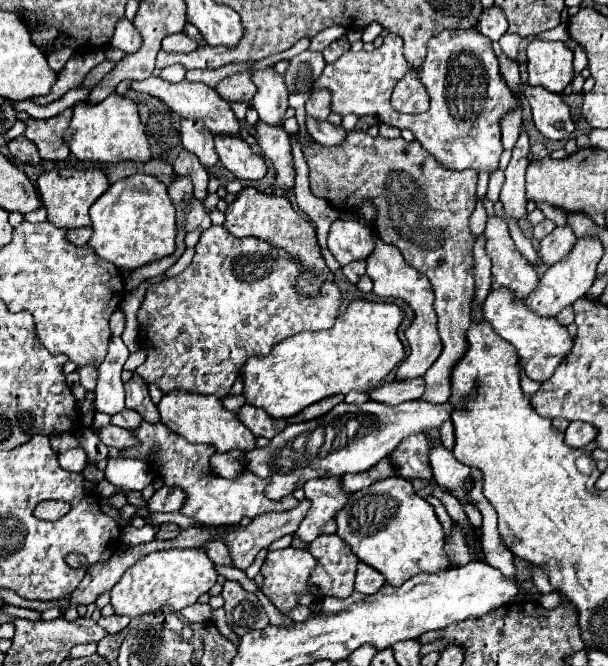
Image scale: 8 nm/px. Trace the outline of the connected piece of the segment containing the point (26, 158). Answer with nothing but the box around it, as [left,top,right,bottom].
[7,138,41,168]

